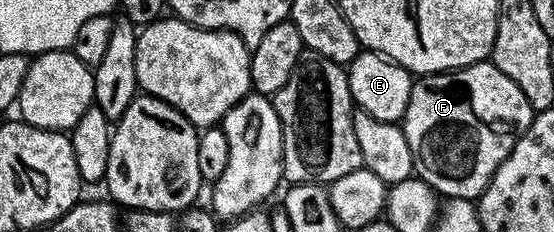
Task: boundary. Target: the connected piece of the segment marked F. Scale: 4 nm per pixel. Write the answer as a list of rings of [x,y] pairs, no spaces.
[[[490,61],[417,78],[402,120],[415,174],[448,199],[479,200],[533,117],[530,101]]]

